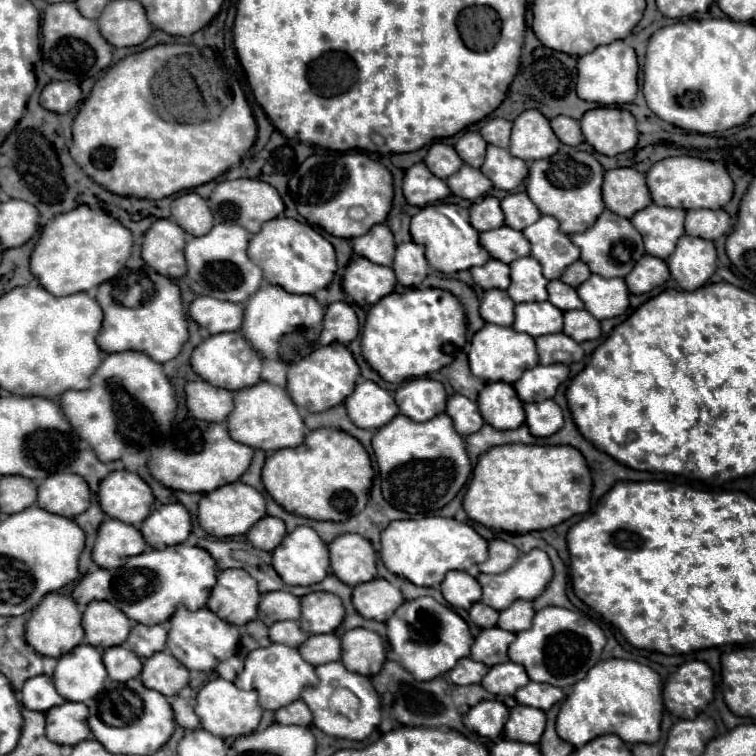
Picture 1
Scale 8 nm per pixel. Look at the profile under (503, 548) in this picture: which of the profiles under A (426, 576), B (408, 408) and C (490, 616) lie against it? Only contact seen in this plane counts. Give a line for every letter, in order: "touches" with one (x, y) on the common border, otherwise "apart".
A: touches (487, 556)
B: apart
C: apart

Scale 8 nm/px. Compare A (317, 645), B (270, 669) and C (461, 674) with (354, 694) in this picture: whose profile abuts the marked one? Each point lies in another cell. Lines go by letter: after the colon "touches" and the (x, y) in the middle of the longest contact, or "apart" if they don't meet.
A: touches (327, 663)
B: touches (311, 685)
C: apart

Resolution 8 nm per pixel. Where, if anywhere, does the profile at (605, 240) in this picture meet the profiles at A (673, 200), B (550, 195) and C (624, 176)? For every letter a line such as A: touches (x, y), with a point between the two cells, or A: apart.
A: apart
B: touches (590, 227)
C: touches (617, 213)

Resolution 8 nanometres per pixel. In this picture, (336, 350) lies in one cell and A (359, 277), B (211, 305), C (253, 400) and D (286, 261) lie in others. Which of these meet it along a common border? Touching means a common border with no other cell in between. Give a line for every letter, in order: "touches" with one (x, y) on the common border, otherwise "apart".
A: apart
B: apart
C: touches (292, 401)
D: apart

